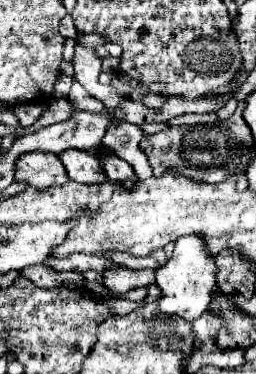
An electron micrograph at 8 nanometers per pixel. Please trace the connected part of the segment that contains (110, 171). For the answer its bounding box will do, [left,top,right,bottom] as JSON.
[101,155,137,187]

